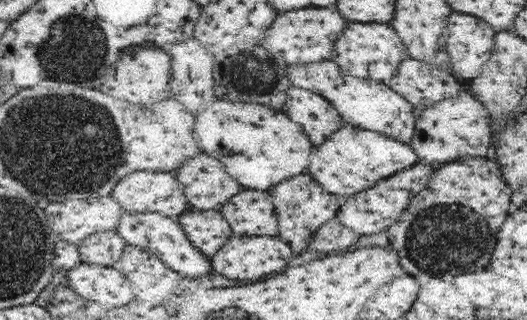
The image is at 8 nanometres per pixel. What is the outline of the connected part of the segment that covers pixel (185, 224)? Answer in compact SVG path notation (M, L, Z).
M192 211L182 217L181 226L192 247L208 261L232 235L224 217L212 211Z

